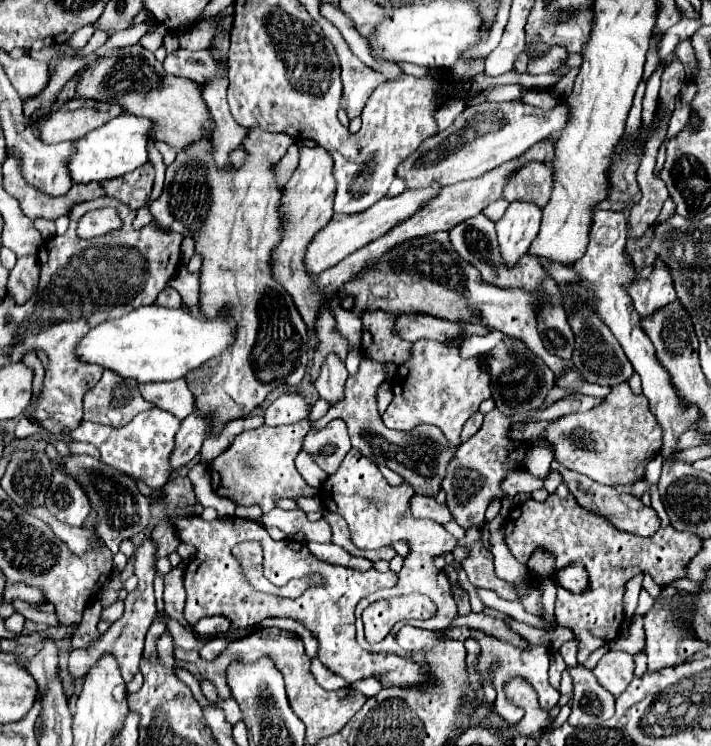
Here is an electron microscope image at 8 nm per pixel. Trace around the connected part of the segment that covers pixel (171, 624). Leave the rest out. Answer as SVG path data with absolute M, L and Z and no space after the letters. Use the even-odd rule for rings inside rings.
M165 616L165 625L171 636L173 636L173 642L175 646L181 646L185 650L195 650L197 648L197 638L195 634L191 634L191 630L185 630L177 620L171 620L169 616Z

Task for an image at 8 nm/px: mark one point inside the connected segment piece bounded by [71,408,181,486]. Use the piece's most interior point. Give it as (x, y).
(140, 448)

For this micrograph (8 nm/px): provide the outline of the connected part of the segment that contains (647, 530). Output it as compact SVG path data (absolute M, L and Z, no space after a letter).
M557 460L551 462L551 470L549 472L559 472L561 478L563 478L563 484L571 490L571 494L575 496L575 500L579 502L579 506L583 506L587 512L591 514L597 514L601 518L605 518L607 522L611 522L617 530L623 530L623 532L629 532L629 534L635 534L635 536L653 536L659 526L661 526L661 520L657 516L657 512L653 508L647 508L643 506L643 502L631 494L625 494L625 492L617 492L609 486L601 486L597 482L593 482L591 478L587 476L581 476L581 474L575 474L571 470L567 470L565 466L561 466Z

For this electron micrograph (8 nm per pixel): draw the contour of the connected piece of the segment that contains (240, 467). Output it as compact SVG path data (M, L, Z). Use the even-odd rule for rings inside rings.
M299 420L289 426L261 426L257 430L247 430L235 438L235 442L211 462L211 486L221 498L231 498L241 506L259 504L263 512L275 508L279 498L299 498L315 496L303 476L295 468L295 456L301 450L303 438L309 432L309 420Z

